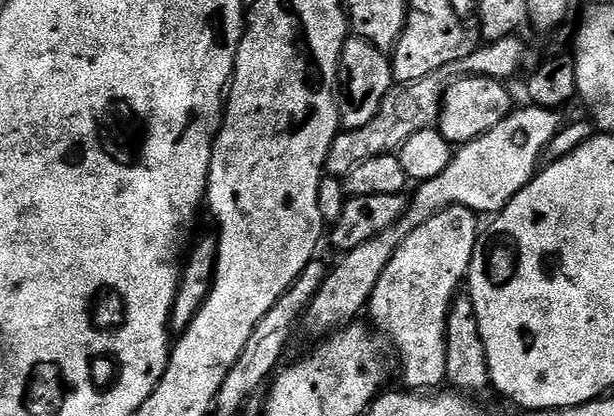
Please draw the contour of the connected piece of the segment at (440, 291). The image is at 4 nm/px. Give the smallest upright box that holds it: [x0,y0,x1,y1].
[369,205,481,391]

